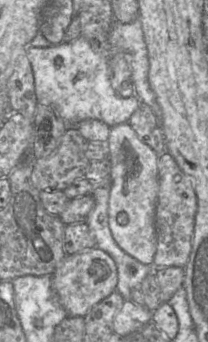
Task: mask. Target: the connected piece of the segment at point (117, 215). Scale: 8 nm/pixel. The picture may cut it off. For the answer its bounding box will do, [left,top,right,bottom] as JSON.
[106,123,159,265]

